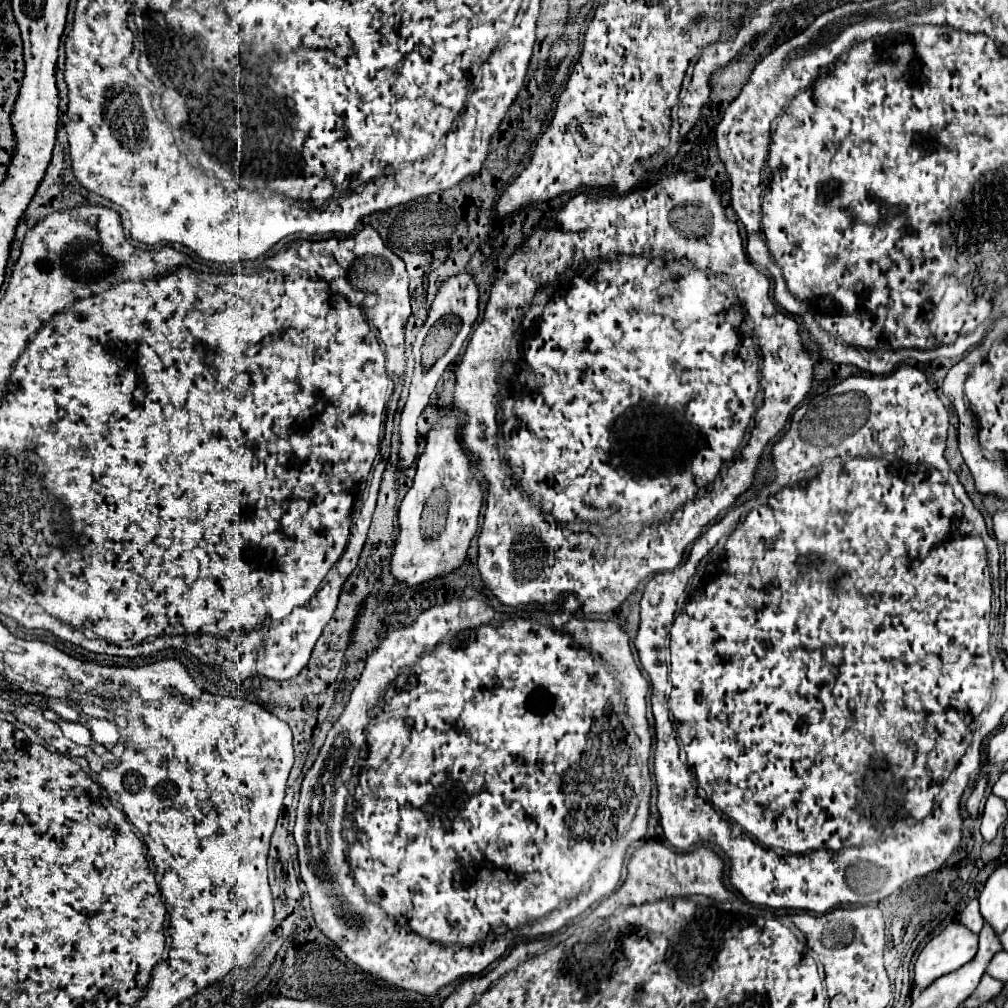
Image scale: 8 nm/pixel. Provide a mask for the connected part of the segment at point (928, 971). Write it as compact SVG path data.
M960 922L948 924L938 936L934 936L920 952L914 972L914 982L920 988L930 986L936 978L964 966L978 950L978 934L970 932Z

